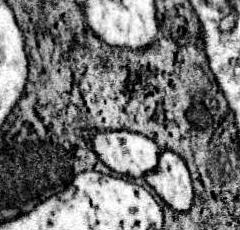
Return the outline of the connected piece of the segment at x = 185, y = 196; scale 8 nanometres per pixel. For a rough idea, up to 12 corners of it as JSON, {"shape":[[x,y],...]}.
{"shape":[[170,148],[144,180],[176,212],[192,206],[186,162]]}

